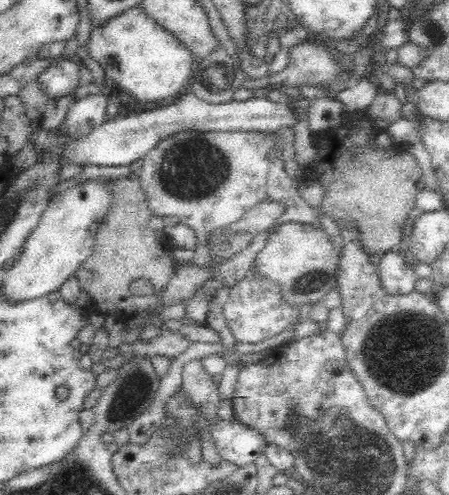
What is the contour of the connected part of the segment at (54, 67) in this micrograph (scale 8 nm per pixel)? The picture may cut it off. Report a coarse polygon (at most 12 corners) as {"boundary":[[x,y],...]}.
{"boundary":[[70,59],[46,65],[38,79],[50,99],[68,96],[80,84]]}

